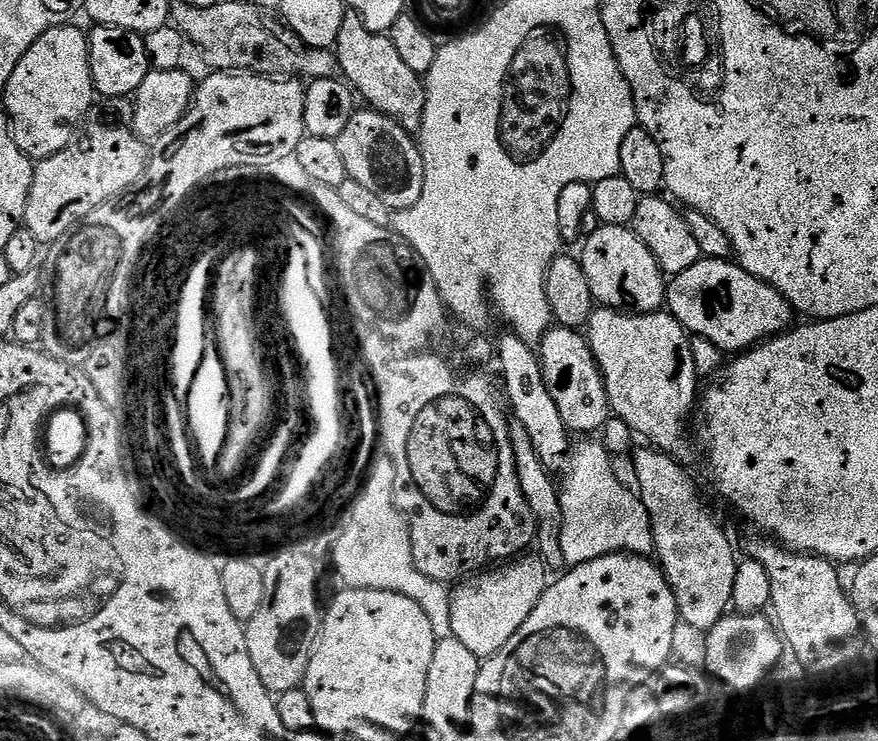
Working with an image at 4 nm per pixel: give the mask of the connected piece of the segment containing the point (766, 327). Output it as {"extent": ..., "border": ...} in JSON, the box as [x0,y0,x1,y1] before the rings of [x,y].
{"extent":[666,259,794,354],"border":[[[700,259],[697,264],[690,266],[690,270],[682,270],[682,274],[671,277],[666,288],[666,308],[685,332],[692,336],[701,336],[714,346],[718,346],[726,354],[743,354],[750,348],[764,343],[766,340],[787,332],[793,327],[794,309],[786,297],[778,294],[774,286],[754,278],[754,274],[732,260],[706,260]]]}

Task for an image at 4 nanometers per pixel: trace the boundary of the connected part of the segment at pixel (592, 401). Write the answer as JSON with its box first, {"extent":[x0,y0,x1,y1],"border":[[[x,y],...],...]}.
{"extent":[538,326,612,433],"border":[[[553,326],[548,329],[543,340],[539,341],[538,355],[540,368],[544,371],[544,381],[569,433],[596,432],[599,428],[601,431],[610,419],[612,407],[600,367],[588,345],[587,335],[575,328]]]}

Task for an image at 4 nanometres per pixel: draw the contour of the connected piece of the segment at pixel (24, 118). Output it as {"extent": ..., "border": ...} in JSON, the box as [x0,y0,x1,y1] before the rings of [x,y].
{"extent":[2,22,92,162],"border":[[[69,22],[54,30],[46,30],[30,50],[22,56],[22,62],[14,68],[2,104],[8,107],[7,119],[12,125],[14,142],[28,155],[29,160],[39,162],[58,154],[67,148],[78,135],[78,129],[85,123],[84,115],[92,108],[92,71],[88,53],[88,36],[75,23]]]}

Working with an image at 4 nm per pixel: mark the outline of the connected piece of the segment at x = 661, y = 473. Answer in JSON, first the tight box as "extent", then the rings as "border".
{"extent":[632,446,738,634],"border":[[[651,446],[643,447],[637,450],[632,460],[632,472],[636,475],[635,487],[642,506],[646,506],[646,514],[650,514],[656,543],[655,559],[674,590],[680,620],[699,634],[707,634],[729,611],[738,552],[736,556],[723,526],[704,505],[695,482],[684,469],[687,467],[681,461],[673,460],[666,452]]]}

